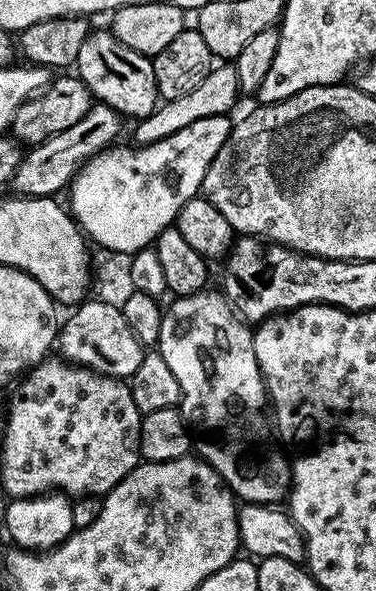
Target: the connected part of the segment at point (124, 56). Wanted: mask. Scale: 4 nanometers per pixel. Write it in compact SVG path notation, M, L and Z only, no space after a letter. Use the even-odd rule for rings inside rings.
M108 29L91 30L80 49L76 74L97 102L108 105L127 120L137 121L148 117L160 102L153 58L136 53L136 49L128 49L128 45L124 45L124 41L120 41Z

